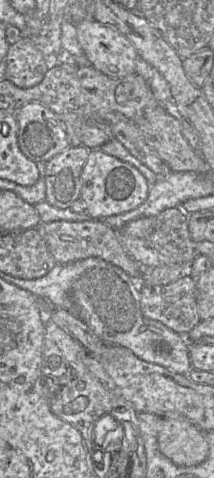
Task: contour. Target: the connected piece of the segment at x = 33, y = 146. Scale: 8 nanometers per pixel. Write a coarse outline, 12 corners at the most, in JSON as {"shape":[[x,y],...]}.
{"shape":[[48,108],[16,109],[17,141],[29,160],[46,162],[72,146]]}

